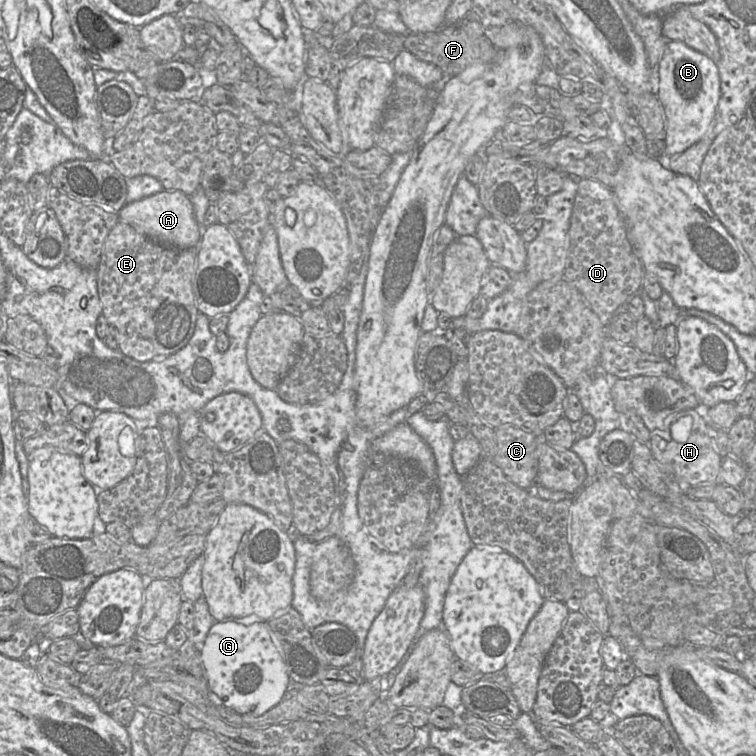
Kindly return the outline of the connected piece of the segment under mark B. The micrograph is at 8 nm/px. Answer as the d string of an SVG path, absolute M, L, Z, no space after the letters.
M669 41L658 67L658 98L665 113L664 154L672 157L697 143L712 122L721 95L716 63L680 41Z

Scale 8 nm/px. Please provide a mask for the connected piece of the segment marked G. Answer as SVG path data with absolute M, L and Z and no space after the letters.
M231 620L216 621L203 643L201 660L209 690L220 699L224 707L239 714L264 714L282 701L292 685L280 644L268 622L262 620L249 625Z

